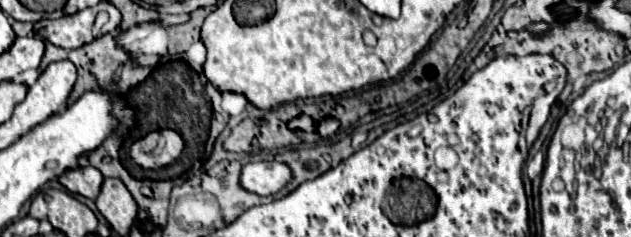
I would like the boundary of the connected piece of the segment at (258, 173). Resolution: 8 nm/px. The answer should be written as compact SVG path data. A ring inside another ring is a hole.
M249 162L242 167L240 185L256 195L268 197L278 193L288 181L292 173L288 165L280 162Z

